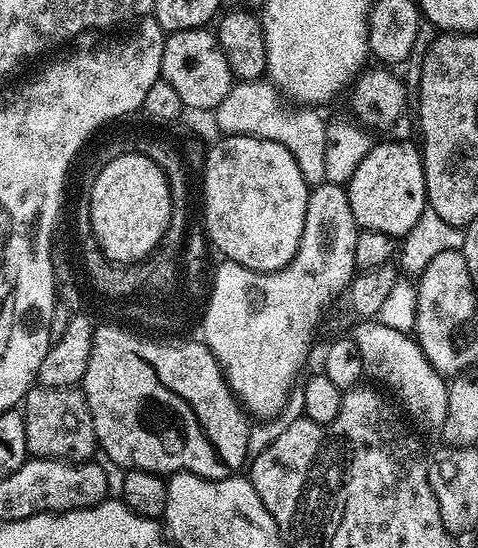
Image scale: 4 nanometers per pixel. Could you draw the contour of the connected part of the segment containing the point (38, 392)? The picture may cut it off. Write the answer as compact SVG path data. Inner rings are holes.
M34 384L25 393L23 417L25 449L32 457L50 458L56 462L88 462L98 453L91 408L80 389Z

